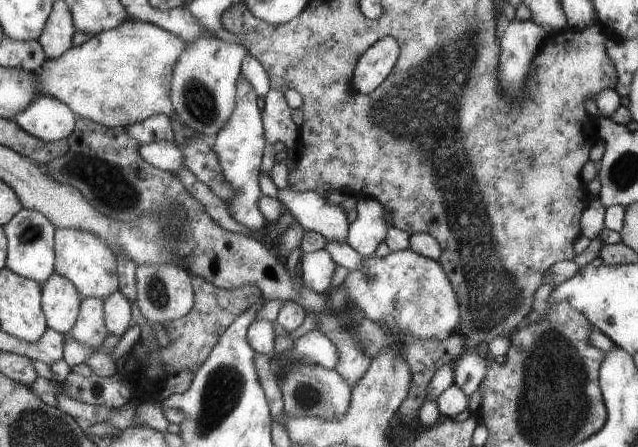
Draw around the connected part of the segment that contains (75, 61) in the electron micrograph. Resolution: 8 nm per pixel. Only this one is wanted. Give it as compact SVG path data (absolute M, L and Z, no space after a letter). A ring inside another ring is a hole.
M141 20L125 21L115 29L99 33L81 47L75 47L59 59L50 59L37 77L39 91L45 96L53 96L67 102L79 116L99 122L108 128L128 127L145 120L149 116L167 115L173 119L180 119L175 114L170 88L173 83L175 64L186 48L186 41L155 25Z

